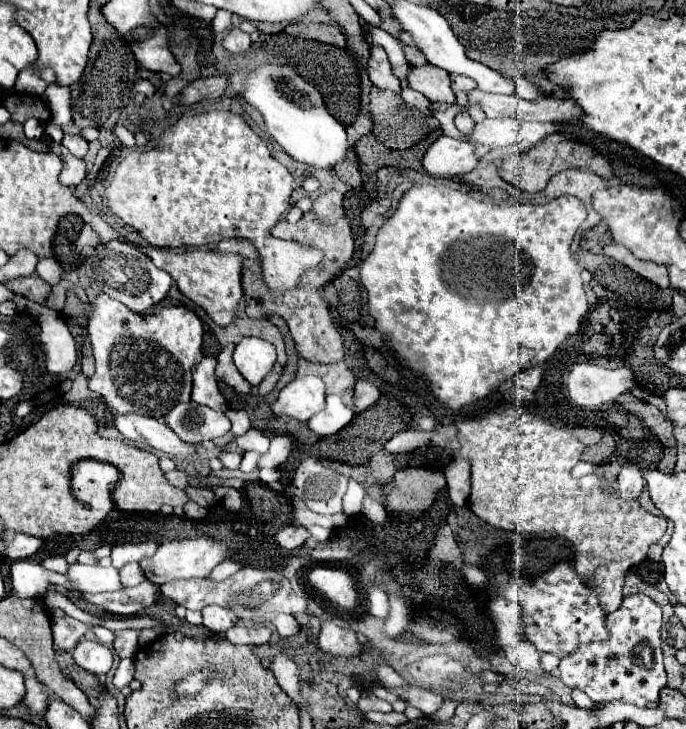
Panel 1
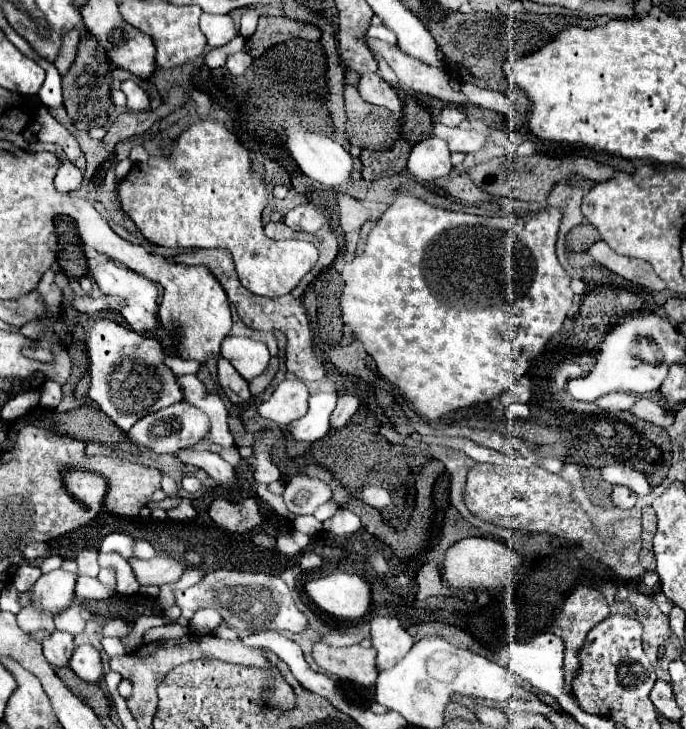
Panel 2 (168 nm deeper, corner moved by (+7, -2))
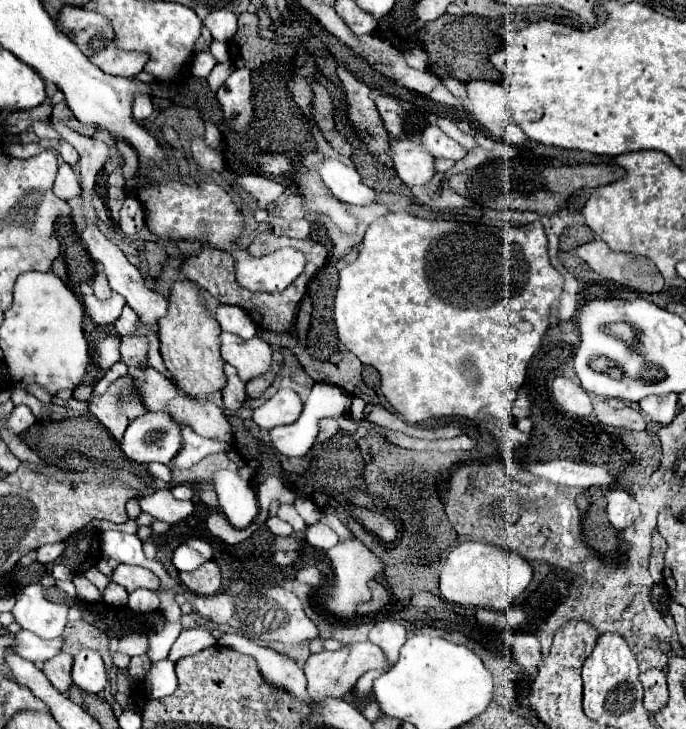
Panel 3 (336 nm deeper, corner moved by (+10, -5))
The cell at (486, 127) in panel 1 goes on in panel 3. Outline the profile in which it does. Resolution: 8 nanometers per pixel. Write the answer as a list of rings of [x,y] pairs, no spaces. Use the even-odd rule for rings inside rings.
[[[426,126],[420,132],[420,144],[430,152],[434,158],[450,158],[460,160],[466,156],[466,150],[456,144],[450,136],[446,136],[438,126]]]

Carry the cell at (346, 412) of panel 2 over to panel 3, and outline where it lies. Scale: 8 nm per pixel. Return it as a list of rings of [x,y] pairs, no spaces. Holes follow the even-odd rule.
[[[322,418],[318,422],[318,426],[320,426],[320,432],[318,432],[318,438],[316,438],[318,442],[324,442],[338,432],[338,422],[334,418]]]

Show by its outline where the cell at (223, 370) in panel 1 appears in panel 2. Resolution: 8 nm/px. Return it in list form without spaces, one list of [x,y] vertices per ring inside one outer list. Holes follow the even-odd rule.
[[[219,357],[217,361],[217,379],[221,389],[225,391],[225,395],[229,397],[229,401],[233,403],[243,403],[251,397],[249,393],[249,383],[233,369],[233,365],[229,365],[227,359]]]

